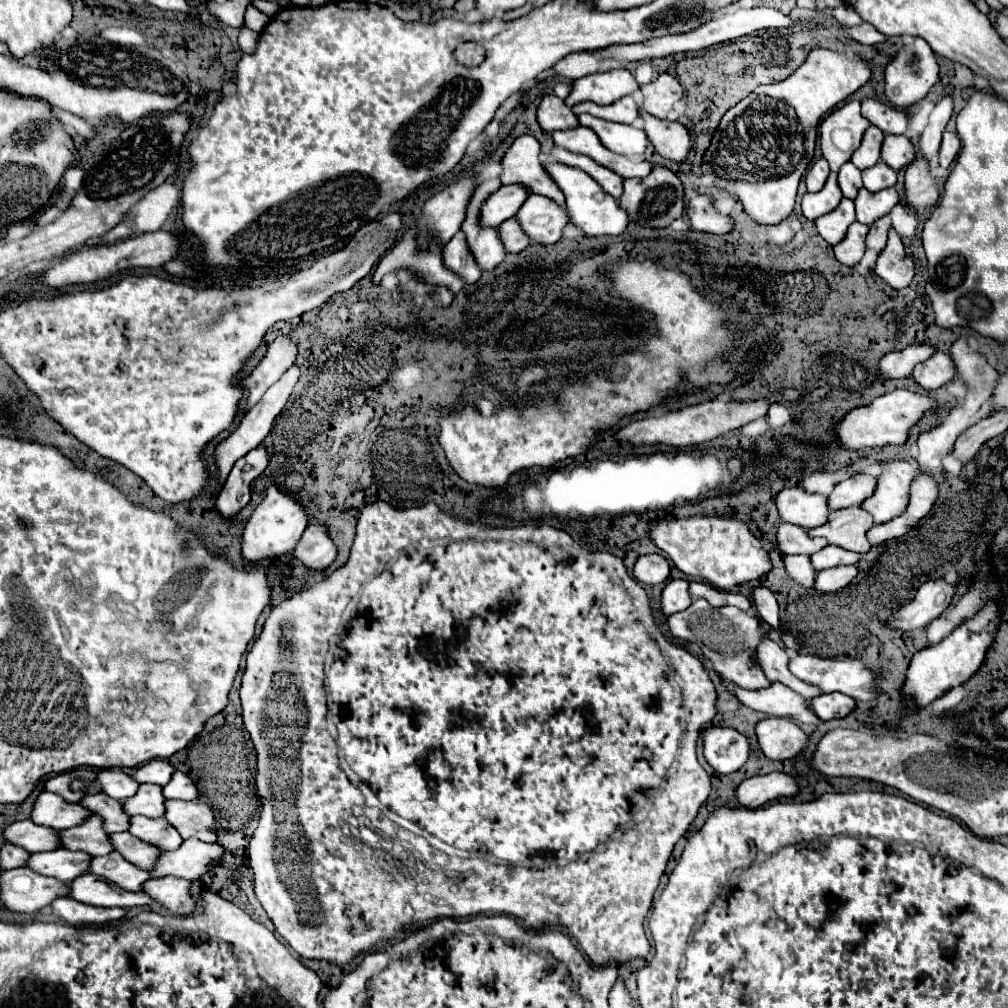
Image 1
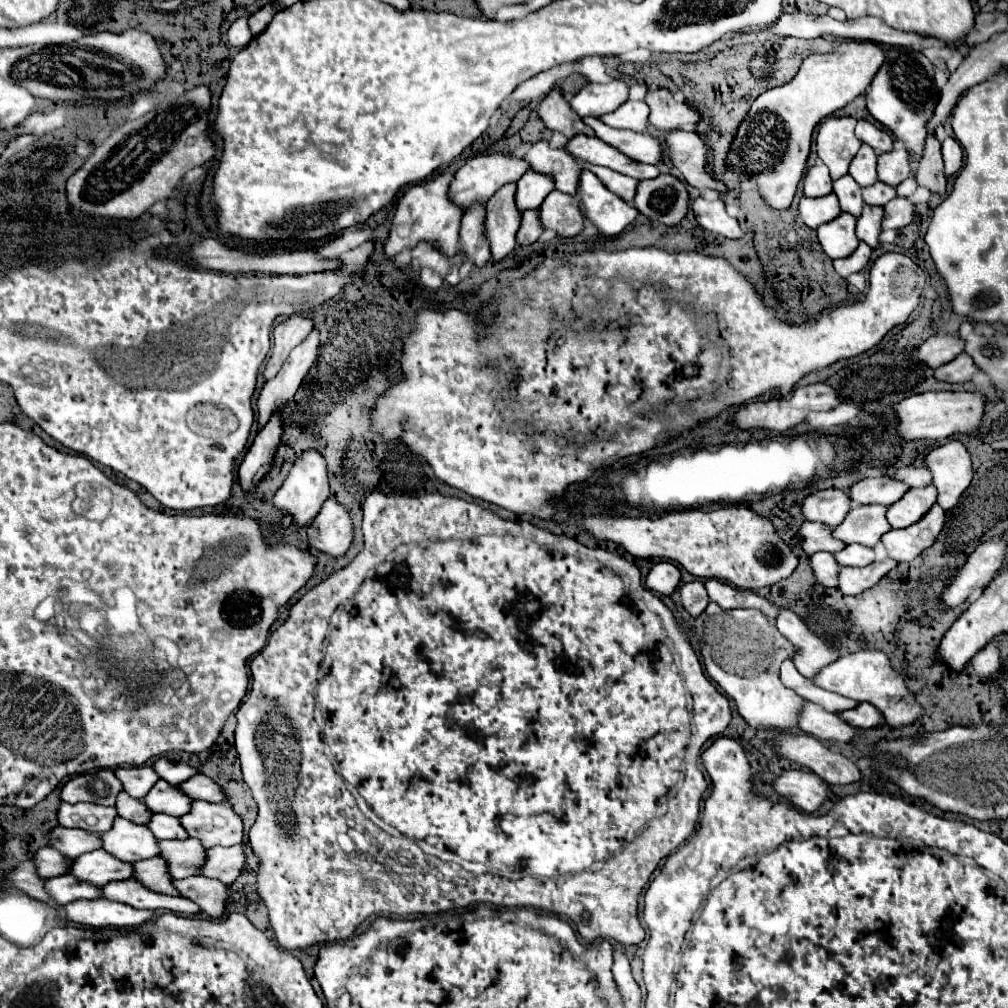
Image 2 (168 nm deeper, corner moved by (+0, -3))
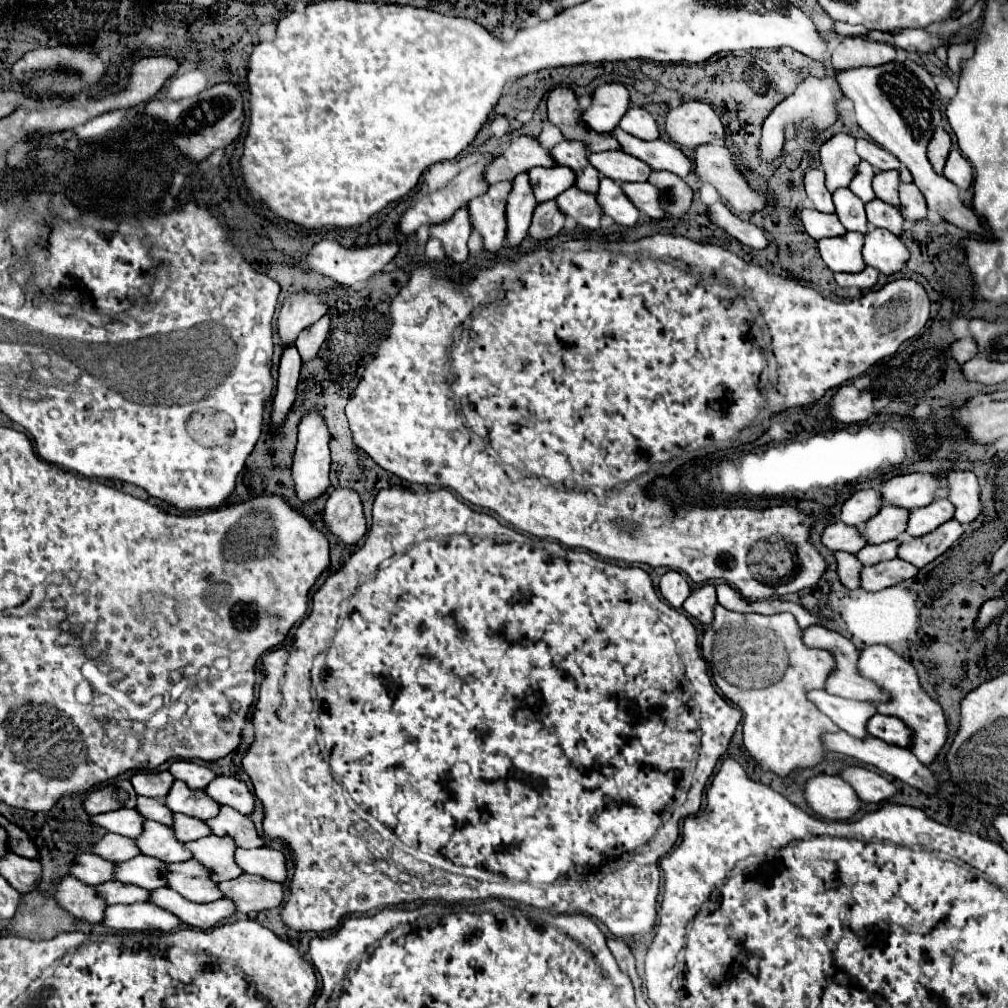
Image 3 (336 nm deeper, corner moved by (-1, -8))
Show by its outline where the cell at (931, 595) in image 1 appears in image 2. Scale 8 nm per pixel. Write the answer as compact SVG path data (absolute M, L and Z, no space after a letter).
M989 540L977 546L977 550L961 564L953 578L945 584L943 592L939 594L939 602L945 610L951 610L965 602L975 588L981 588L991 582L995 572L1001 568L1003 556L1007 552L1007 542Z

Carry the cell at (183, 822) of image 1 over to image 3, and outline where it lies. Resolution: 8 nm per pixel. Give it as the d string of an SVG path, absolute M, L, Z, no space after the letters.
M222 807L218 817L210 819L208 825L218 837L234 837L236 845L242 849L262 847L268 843L268 839L256 831L252 819L248 815L238 813L232 807Z

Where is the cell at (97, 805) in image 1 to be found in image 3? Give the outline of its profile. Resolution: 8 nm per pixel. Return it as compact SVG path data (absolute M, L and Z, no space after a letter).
M138 797L138 811L146 819L154 819L154 821L160 821L164 825L172 825L174 823L174 813L160 799Z

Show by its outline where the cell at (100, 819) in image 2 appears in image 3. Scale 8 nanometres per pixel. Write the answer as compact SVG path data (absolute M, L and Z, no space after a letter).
M118 809L118 811L104 813L104 815L94 815L92 821L96 825L106 827L112 833L136 839L144 829L146 819L138 813L138 809Z

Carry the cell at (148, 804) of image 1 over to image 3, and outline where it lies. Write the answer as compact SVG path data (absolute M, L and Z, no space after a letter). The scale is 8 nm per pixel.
M174 781L170 793L166 795L166 805L174 813L186 813L196 815L200 819L212 819L220 811L220 803L216 803L212 797L208 797L204 791L190 789L184 781Z

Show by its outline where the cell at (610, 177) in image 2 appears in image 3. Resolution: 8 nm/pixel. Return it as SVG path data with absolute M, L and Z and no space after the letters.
M620 183L624 193L630 197L630 201L648 217L652 219L664 219L666 211L660 205L660 193L650 183Z

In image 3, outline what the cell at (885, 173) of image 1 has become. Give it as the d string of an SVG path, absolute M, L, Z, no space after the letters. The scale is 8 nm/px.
M870 201L866 203L866 215L868 215L868 221L874 225L874 227L880 227L880 229L888 229L890 233L894 233L896 237L900 237L904 233L902 229L902 223L904 223L904 217L900 215L900 211L892 205L886 205L884 201Z

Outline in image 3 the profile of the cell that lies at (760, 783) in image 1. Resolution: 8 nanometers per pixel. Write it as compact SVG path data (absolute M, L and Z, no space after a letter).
M812 777L804 785L804 795L808 805L824 819L848 821L862 807L856 791L842 777Z

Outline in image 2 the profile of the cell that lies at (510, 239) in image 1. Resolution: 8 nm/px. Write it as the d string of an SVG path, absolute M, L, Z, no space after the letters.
M529 210L521 214L521 226L517 230L517 244L519 246L527 246L533 244L539 236L541 236L543 228L537 220L537 210Z

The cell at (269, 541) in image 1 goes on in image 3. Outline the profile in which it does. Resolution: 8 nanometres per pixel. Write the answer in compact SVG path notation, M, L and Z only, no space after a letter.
M310 409L298 423L298 447L294 455L294 465L292 465L292 477L296 483L296 495L302 503L312 501L326 493L326 487L330 485L328 471L330 471L330 431L318 409Z

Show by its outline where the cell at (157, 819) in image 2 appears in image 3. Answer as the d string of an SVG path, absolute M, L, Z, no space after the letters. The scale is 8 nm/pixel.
M176 813L174 815L174 831L176 831L176 837L180 841L184 841L184 843L212 835L212 831L206 825L206 821L198 819L198 817L184 815L184 813Z

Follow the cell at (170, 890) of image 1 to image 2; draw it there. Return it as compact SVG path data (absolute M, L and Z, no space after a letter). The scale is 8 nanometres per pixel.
M203 876L173 880L173 886L179 890L183 898L195 902L205 916L219 918L225 912L225 900L229 896L229 886L217 880L203 878Z

